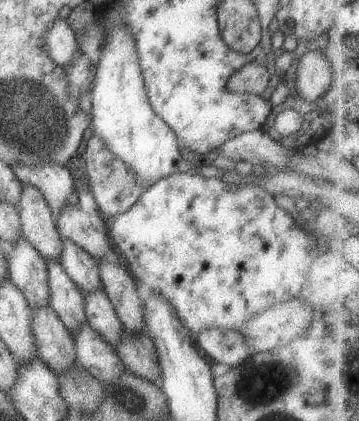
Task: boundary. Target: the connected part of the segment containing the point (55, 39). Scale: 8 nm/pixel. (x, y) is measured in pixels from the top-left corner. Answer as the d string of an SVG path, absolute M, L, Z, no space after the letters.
M58 18L47 31L46 44L49 56L59 66L70 67L82 55L80 42L76 34L67 25L65 19Z

